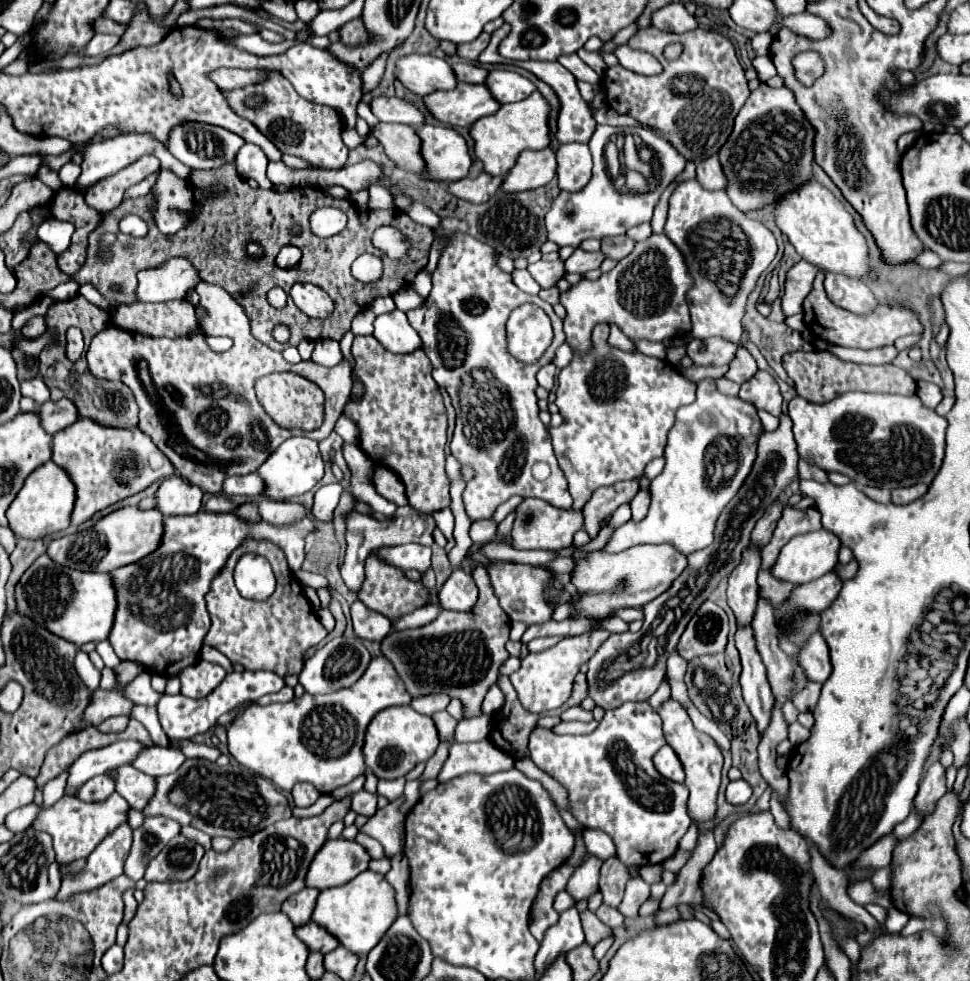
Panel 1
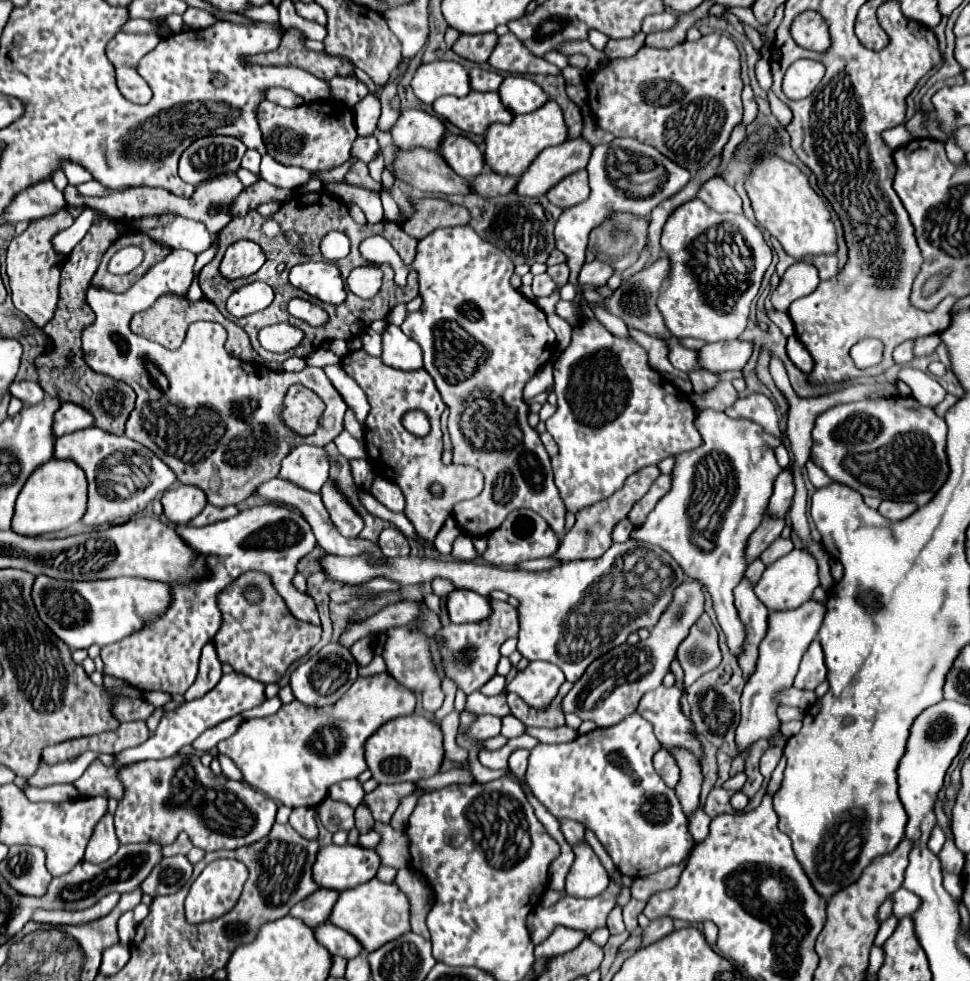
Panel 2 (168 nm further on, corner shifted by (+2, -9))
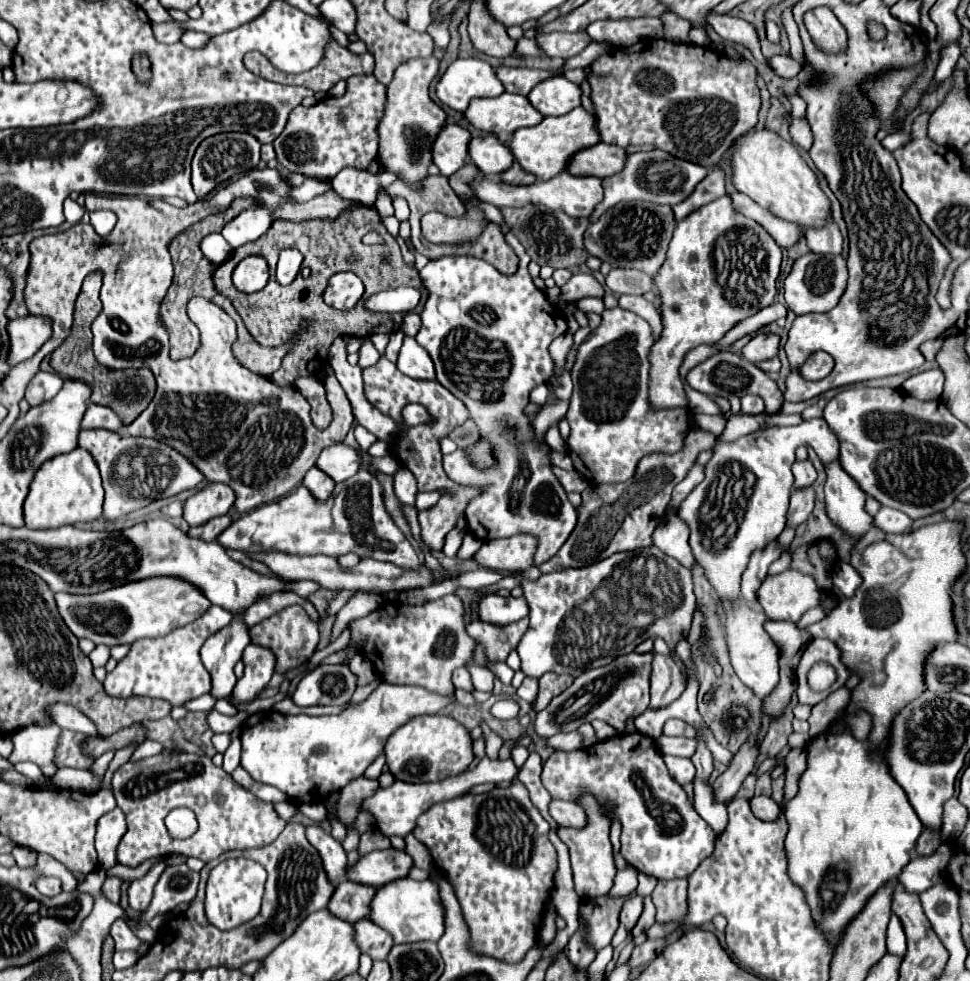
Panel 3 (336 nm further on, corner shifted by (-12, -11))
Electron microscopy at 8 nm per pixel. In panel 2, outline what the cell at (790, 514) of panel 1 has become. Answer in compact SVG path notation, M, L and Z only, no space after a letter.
M779 537L777 541L773 541L773 545L769 545L769 549L765 549L765 553L761 553L761 561L763 561L765 565L771 565L771 563L777 561L779 557L787 555L793 547L795 547L795 545L793 545L791 539L781 539L781 537Z

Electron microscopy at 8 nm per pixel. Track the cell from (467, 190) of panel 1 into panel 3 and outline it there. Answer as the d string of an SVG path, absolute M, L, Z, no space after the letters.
M513 163L507 171L503 171L499 175L499 179L507 185L531 185L531 183L535 183L535 175L523 171L517 163Z

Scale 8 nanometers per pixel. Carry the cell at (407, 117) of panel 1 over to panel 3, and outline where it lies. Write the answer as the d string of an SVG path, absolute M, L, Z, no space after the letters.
M443 125L437 133L431 155L433 163L439 167L441 175L449 177L457 169L461 169L467 161L467 143L471 141L471 133L459 125Z

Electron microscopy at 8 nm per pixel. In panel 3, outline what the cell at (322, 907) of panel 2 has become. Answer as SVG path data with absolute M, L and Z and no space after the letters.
M341 881L335 889L335 895L331 897L327 909L347 921L347 923L357 923L359 919L367 917L369 913L369 903L375 895L373 887L367 885L357 885L351 881Z

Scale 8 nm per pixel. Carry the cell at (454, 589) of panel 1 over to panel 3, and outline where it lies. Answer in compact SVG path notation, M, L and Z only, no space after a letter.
M495 593L479 599L479 619L493 625L509 625L527 615L527 601L523 597L501 597Z

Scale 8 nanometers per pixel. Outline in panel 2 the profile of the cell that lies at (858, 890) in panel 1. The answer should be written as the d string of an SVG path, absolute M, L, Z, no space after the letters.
M905 887L897 889L891 899L895 901L893 903L893 915L895 917L903 917L905 913L915 913L919 907L921 907L921 897L917 897L915 893L907 891Z

